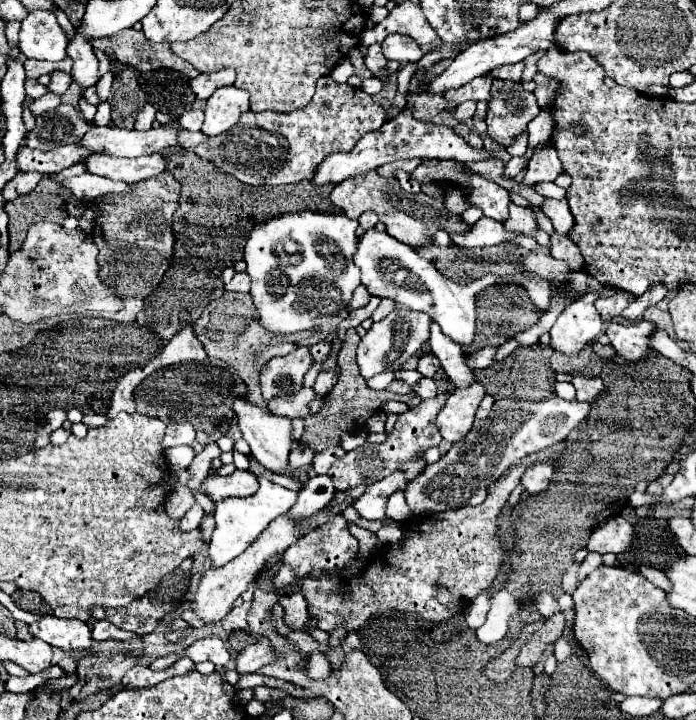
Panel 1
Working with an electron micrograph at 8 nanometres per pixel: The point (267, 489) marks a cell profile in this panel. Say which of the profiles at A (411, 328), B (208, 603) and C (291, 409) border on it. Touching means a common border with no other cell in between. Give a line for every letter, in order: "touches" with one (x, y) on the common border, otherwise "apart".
A: apart
B: touches (249, 544)
C: apart

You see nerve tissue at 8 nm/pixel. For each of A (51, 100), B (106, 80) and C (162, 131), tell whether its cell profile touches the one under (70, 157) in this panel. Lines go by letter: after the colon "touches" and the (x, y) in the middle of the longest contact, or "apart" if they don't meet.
A: apart
B: apart
C: touches (86, 146)

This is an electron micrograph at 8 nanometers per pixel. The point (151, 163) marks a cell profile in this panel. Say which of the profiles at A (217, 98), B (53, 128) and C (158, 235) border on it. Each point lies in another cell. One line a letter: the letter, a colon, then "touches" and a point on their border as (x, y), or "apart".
A: apart
B: apart
C: touches (147, 178)

